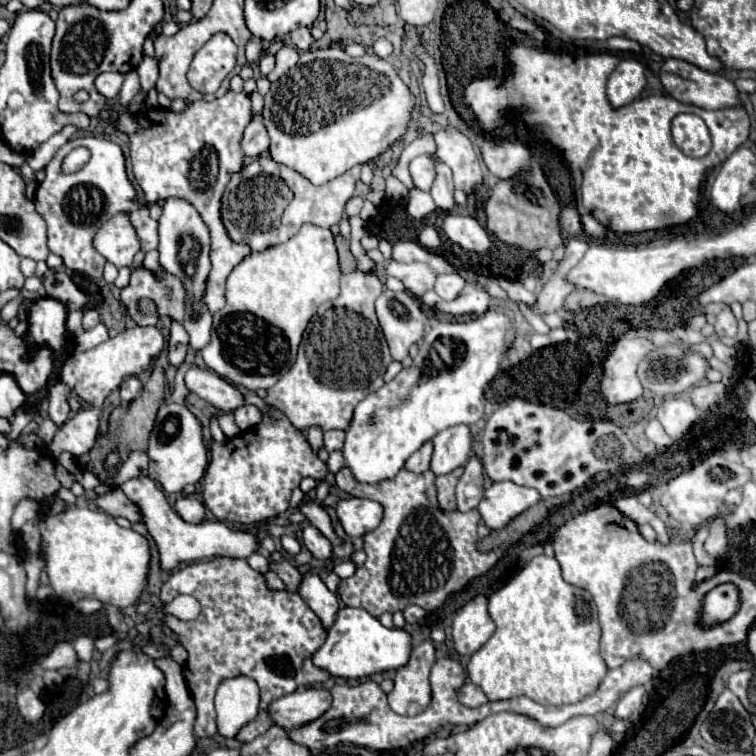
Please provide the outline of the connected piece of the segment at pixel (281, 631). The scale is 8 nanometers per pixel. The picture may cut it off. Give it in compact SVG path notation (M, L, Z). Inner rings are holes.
M214 557L212 561L186 565L170 575L170 579L162 585L160 597L164 603L170 603L180 593L196 597L202 605L202 611L194 621L180 621L166 615L166 625L180 637L180 643L188 654L184 677L196 703L196 737L212 737L216 733L212 699L216 687L224 679L246 675L260 687L260 715L254 723L250 723L250 727L244 727L238 733L238 739L244 743L262 735L272 725L266 713L270 701L294 693L302 685L328 679L328 673L314 667L310 661L312 653L326 639L322 621L298 593L270 591L262 573L254 571L246 559Z

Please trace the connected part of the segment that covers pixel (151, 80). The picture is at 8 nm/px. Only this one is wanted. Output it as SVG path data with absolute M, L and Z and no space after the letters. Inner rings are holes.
M144 57L142 63L138 65L138 75L142 81L142 89L144 93L156 85L156 77L158 77L158 65L156 65L156 57Z

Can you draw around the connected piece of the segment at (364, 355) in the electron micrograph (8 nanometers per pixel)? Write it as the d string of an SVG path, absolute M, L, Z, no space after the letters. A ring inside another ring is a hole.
M352 271L342 275L340 279L340 295L332 301L326 301L318 307L316 315L312 317L308 329L304 331L296 363L292 369L272 387L266 391L264 401L268 405L278 407L286 413L286 417L292 421L292 425L300 431L308 429L310 425L320 425L322 431L328 429L346 429L352 419L354 407L370 393L374 393L378 387L384 385L382 375L386 367L390 365L392 357L386 345L386 339L382 335L382 329L378 325L376 313L374 313L374 301L382 293L382 283L374 273L360 273Z

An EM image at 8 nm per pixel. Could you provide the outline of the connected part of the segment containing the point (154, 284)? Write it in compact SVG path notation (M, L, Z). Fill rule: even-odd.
M140 267L132 271L128 287L122 289L120 297L126 305L130 317L138 325L156 325L158 317L168 315L176 321L182 321L184 317L184 287L180 279L168 275L166 271L164 279L158 279L152 271ZM142 299L150 299L156 305L156 315L142 315L138 311L138 303Z

